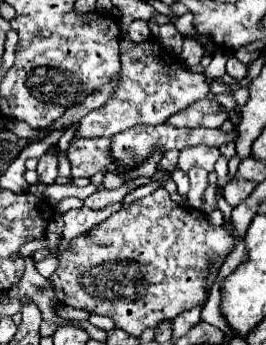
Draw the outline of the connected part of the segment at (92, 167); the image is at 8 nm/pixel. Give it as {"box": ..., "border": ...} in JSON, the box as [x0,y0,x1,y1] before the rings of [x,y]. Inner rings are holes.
{"box":[67,139,117,177],"border":[[[79,139],[69,143],[67,159],[71,163],[71,177],[91,177],[97,171],[117,171],[109,155],[109,139]]]}

